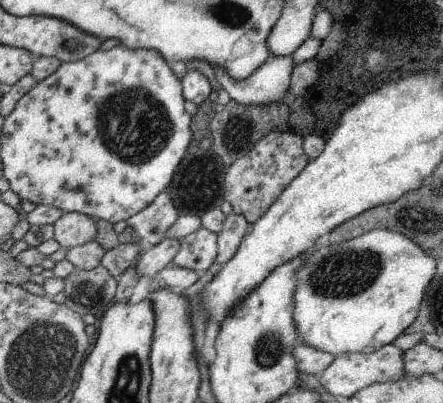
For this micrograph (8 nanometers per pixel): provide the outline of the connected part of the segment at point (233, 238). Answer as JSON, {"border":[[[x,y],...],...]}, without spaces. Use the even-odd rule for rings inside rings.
{"border":[[[233,213],[227,216],[223,230],[217,235],[218,255],[211,264],[211,276],[217,274],[224,264],[227,264],[238,251],[241,241],[248,235],[251,225],[244,216]]]}

